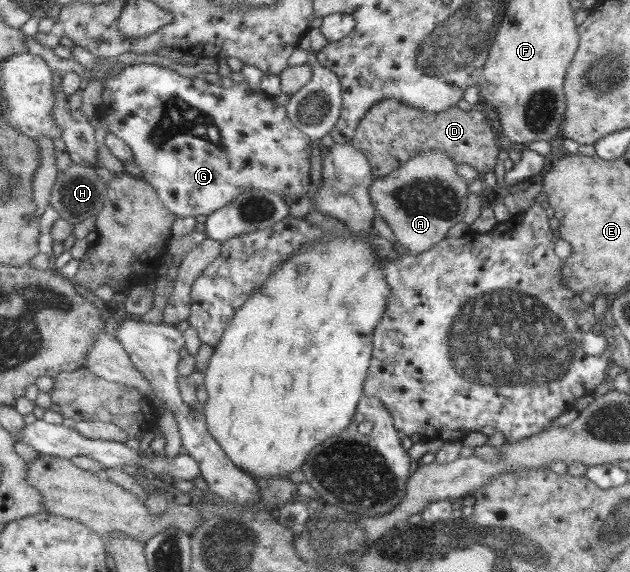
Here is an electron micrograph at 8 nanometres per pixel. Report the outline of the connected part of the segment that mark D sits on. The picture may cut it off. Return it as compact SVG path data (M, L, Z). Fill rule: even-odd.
M385 98L378 101L372 109L366 113L366 116L359 122L357 134L354 136L355 147L361 150L372 165L375 179L388 176L394 170L404 165L413 156L424 152L425 150L441 150L448 158L451 158L455 164L468 164L476 172L484 175L494 168L498 148L496 147L495 136L490 131L490 125L486 123L484 111L480 106L473 107L468 111L461 110L454 106L433 113L430 111L421 111L417 107L411 107L405 103L398 102L397 99Z

